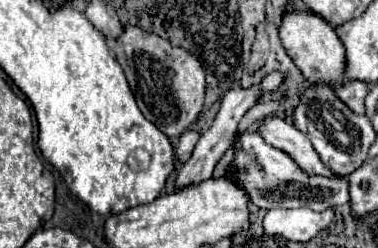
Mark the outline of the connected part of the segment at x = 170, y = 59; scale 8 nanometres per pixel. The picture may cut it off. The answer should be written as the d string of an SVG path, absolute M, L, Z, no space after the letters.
M126 27L120 39L108 41L116 61L124 69L128 85L144 117L152 121L166 137L176 141L192 127L204 107L204 69L188 51L170 45L170 41L146 33L140 27Z

